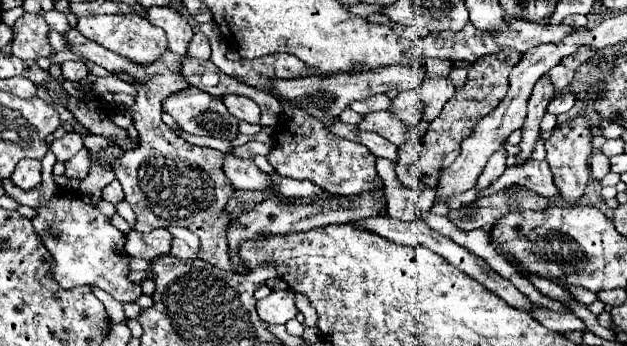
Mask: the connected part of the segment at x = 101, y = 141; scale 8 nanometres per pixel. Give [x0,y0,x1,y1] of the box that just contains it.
[83,134,116,154]

